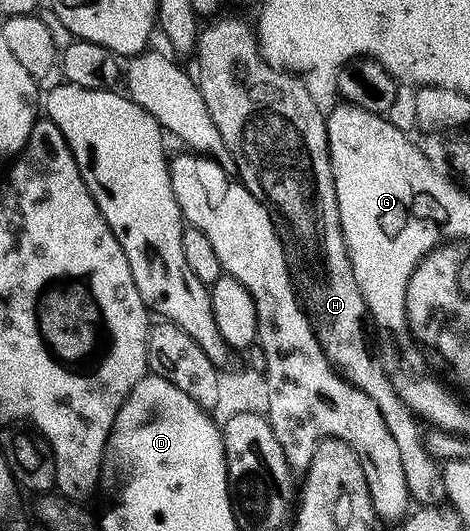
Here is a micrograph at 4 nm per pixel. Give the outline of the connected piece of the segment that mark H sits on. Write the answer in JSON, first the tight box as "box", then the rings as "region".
{"box":[194,17,446,506],"region":[[[222,17],[209,21],[209,26],[205,25],[199,31],[194,59],[196,58],[197,64],[200,65],[198,85],[202,100],[206,100],[206,108],[214,120],[214,128],[218,128],[218,133],[222,135],[222,144],[226,144],[234,160],[235,177],[249,192],[259,198],[270,212],[272,223],[275,224],[280,239],[284,241],[288,270],[296,283],[300,304],[304,307],[304,314],[310,320],[312,331],[326,360],[344,379],[354,384],[354,388],[366,392],[366,396],[370,396],[370,400],[378,404],[378,412],[382,412],[382,420],[386,420],[386,428],[390,428],[390,436],[394,436],[394,444],[398,444],[398,456],[402,456],[409,499],[420,506],[439,506],[445,501],[446,492],[441,463],[424,447],[425,435],[422,429],[420,430],[421,423],[394,392],[377,351],[370,341],[362,292],[358,288],[358,280],[354,280],[354,268],[350,264],[344,233],[340,227],[338,200],[328,155],[328,123],[325,111],[320,111],[315,96],[308,91],[308,86],[300,79],[303,77],[299,73],[271,66],[260,55],[256,31],[249,23],[247,26],[240,18]]]}

